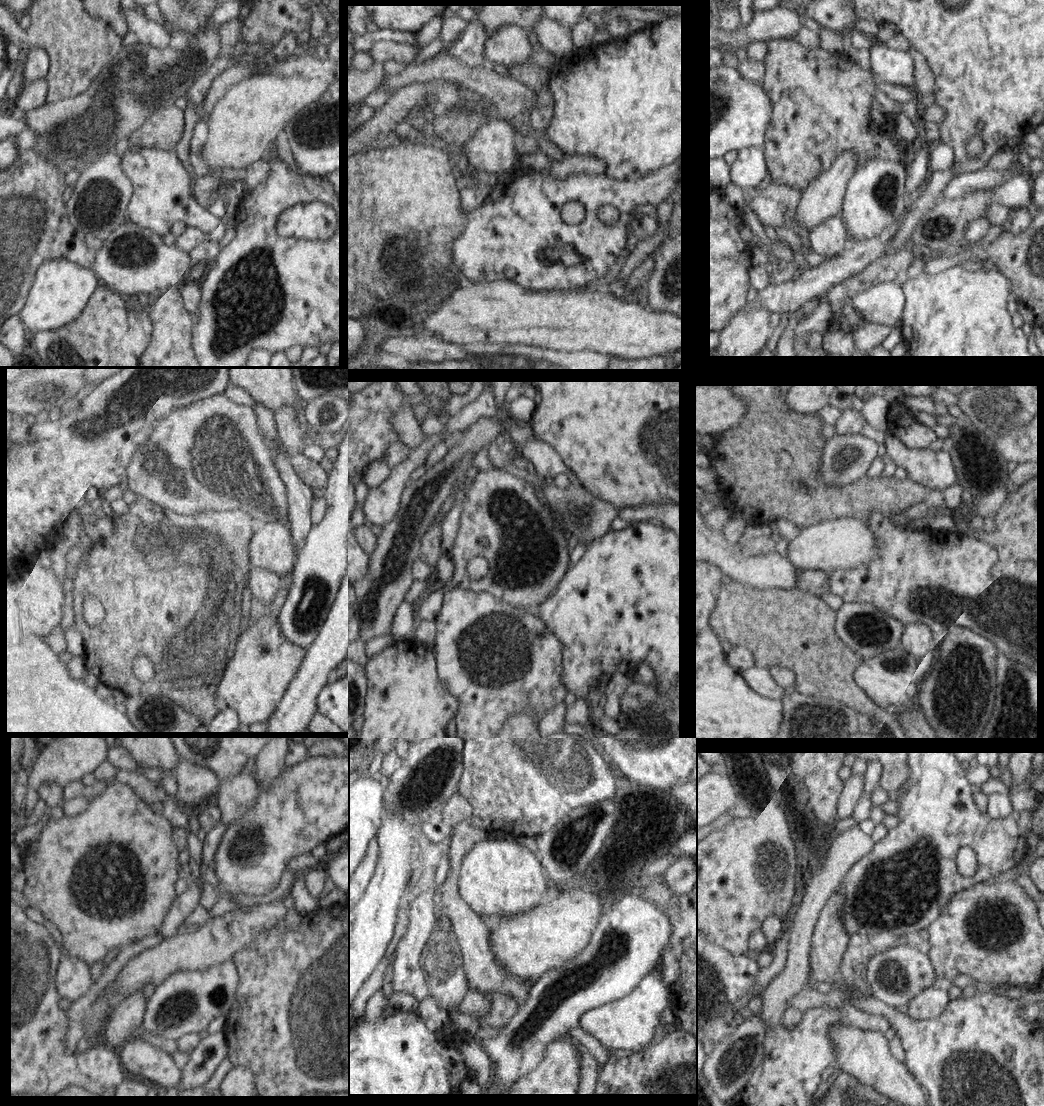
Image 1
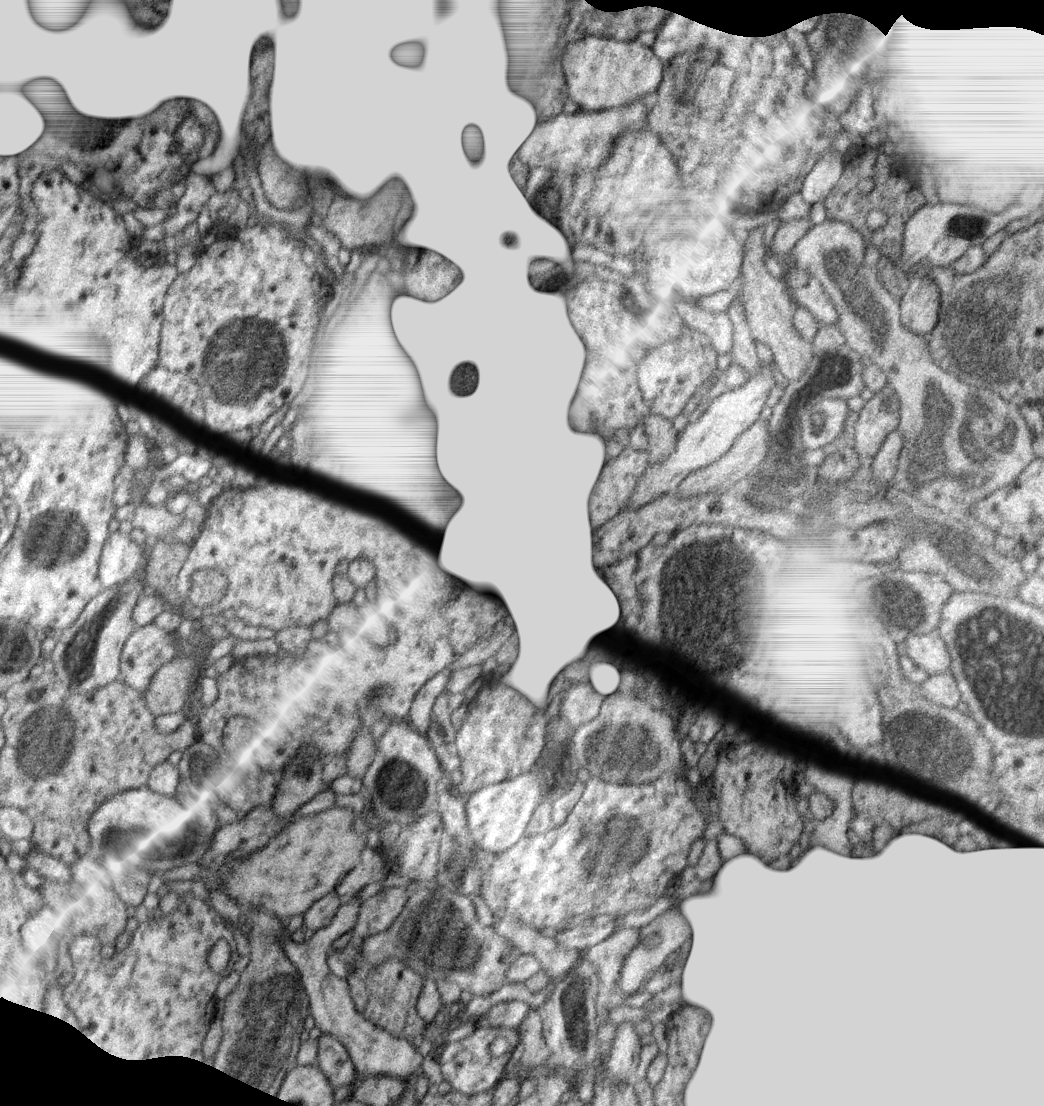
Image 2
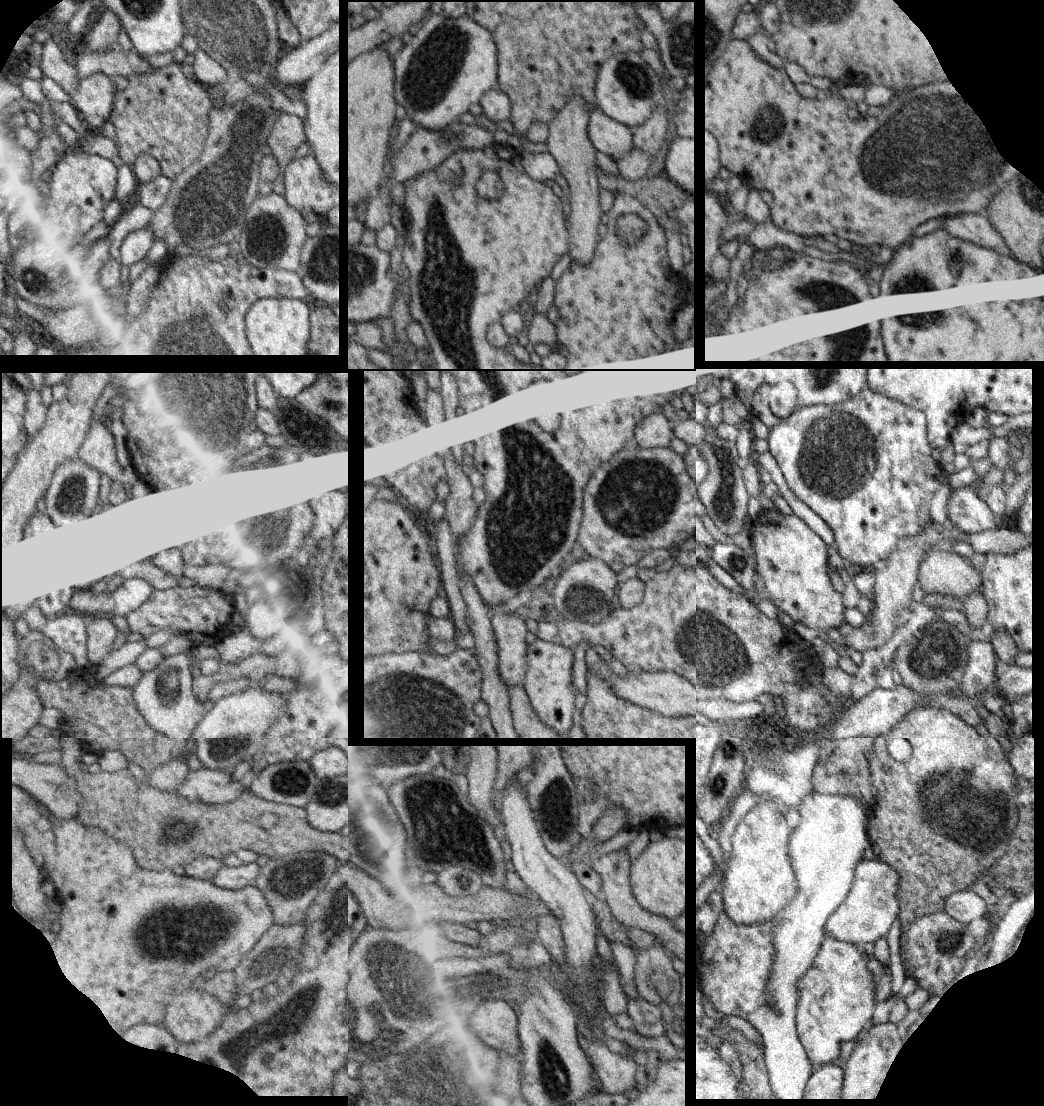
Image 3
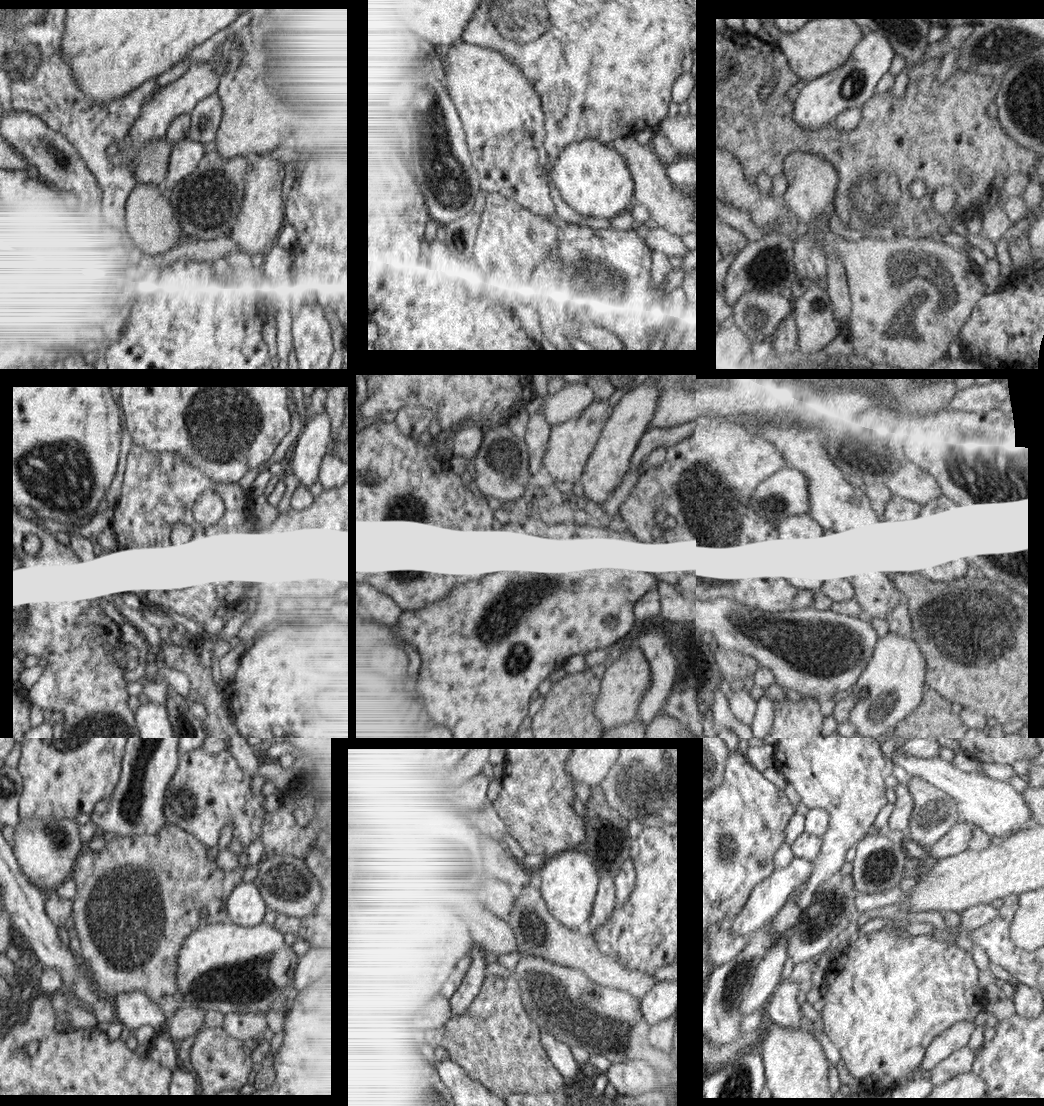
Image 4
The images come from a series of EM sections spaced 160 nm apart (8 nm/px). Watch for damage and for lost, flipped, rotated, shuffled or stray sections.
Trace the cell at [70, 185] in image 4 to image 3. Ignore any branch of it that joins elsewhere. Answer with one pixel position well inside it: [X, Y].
[966, 510]

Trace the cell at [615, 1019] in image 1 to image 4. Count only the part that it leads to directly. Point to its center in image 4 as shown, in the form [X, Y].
[435, 0]

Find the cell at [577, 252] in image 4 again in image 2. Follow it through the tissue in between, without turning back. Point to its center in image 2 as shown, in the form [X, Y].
[670, 376]

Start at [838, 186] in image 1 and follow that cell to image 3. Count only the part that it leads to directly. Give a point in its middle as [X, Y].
[567, 142]

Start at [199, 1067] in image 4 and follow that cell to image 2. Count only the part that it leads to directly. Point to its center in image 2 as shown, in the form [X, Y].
[102, 913]

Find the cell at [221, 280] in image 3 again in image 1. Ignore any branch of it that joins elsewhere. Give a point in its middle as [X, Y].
[313, 1000]

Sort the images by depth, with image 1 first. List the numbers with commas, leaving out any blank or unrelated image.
1, 3, 2, 4

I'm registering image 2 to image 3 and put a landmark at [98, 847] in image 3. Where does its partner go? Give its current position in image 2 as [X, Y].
[989, 802]

